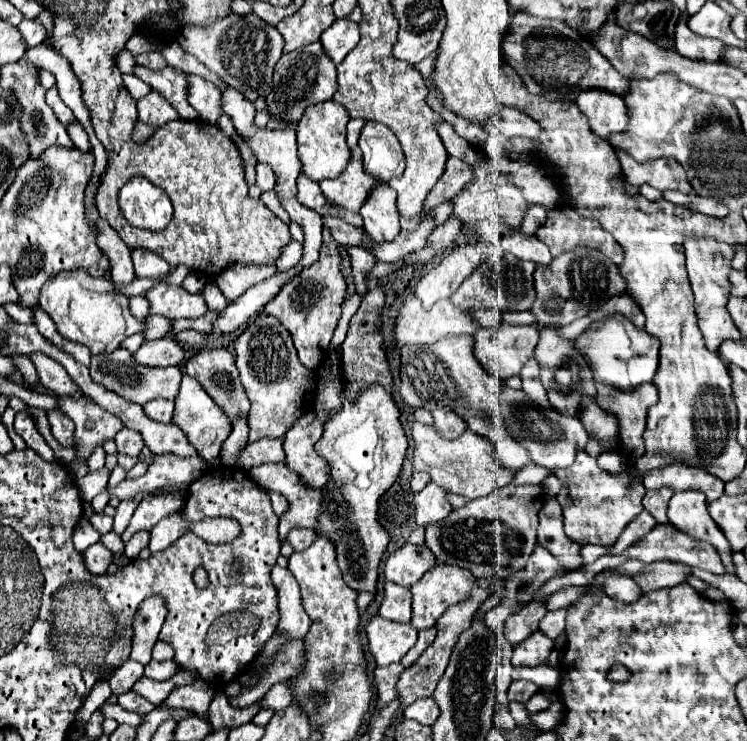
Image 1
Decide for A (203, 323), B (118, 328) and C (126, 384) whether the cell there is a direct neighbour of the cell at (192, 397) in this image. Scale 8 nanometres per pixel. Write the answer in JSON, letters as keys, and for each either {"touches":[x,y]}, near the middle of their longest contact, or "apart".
{"A":"apart","B":"apart","C":{"touches":[179,386]}}

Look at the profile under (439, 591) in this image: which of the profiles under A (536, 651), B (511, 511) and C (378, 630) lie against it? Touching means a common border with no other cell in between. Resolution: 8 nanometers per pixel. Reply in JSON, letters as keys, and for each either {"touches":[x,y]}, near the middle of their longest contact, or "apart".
{"A":"apart","B":{"touches":[459,567]},"C":{"touches":[414,627]}}

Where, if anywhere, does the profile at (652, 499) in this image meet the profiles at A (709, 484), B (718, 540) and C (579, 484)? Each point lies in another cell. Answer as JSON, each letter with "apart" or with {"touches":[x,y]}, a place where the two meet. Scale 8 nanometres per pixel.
{"A":{"touches":[662,487]},"B":{"touches":[667,506]},"C":{"touches":[643,498]}}

